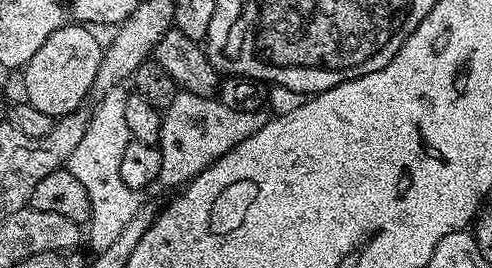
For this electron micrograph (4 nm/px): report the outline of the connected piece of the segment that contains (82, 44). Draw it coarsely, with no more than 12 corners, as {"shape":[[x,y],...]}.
{"shape":[[88,26],[56,29],[23,69],[24,98],[76,112],[103,52]]}

